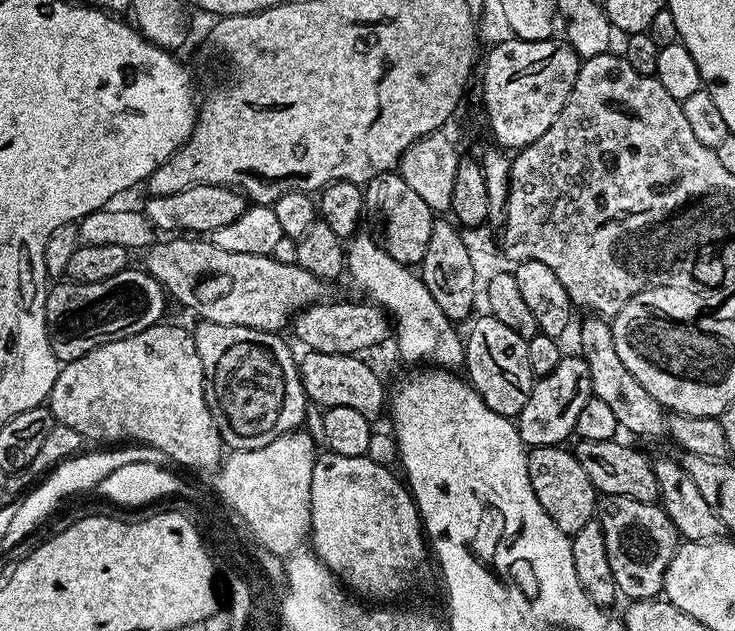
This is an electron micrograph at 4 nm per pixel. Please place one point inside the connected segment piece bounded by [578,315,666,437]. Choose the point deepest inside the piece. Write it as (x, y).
(634, 409)

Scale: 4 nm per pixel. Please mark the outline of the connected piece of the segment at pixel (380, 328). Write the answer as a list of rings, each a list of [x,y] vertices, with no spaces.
[[[317,302],[308,305],[294,320],[296,336],[305,345],[305,349],[322,354],[346,354],[354,356],[364,354],[367,348],[376,348],[390,336],[390,317],[383,308],[371,302],[364,304],[324,304]]]

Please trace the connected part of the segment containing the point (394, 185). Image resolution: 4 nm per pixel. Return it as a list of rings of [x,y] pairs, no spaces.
[[[395,171],[384,172],[375,180],[369,180],[363,189],[364,202],[380,215],[384,223],[384,248],[394,258],[394,262],[402,262],[409,266],[418,266],[426,254],[426,245],[430,243],[430,230],[434,213],[426,201],[417,194]]]

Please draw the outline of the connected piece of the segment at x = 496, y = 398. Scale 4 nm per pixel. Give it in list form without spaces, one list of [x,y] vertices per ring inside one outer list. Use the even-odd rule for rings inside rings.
[[[490,314],[483,315],[477,315],[471,321],[473,324],[468,336],[466,332],[463,363],[463,367],[468,368],[466,379],[472,385],[472,389],[480,395],[482,402],[490,406],[490,410],[509,418],[519,417],[522,406],[526,406],[526,398],[530,398],[534,383],[530,370],[528,341],[514,334],[510,326],[498,322],[498,318]]]

